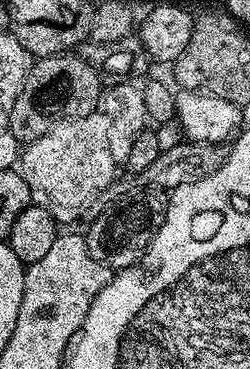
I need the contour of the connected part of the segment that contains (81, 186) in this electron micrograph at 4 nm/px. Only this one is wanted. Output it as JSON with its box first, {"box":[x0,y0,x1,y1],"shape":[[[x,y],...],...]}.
{"box":[19,109,119,224],"shape":[[[100,109],[87,117],[58,119],[52,127],[20,152],[19,170],[31,189],[31,200],[36,206],[47,209],[58,224],[81,219],[85,206],[112,183],[119,164],[111,157],[107,132],[111,124]]]}

